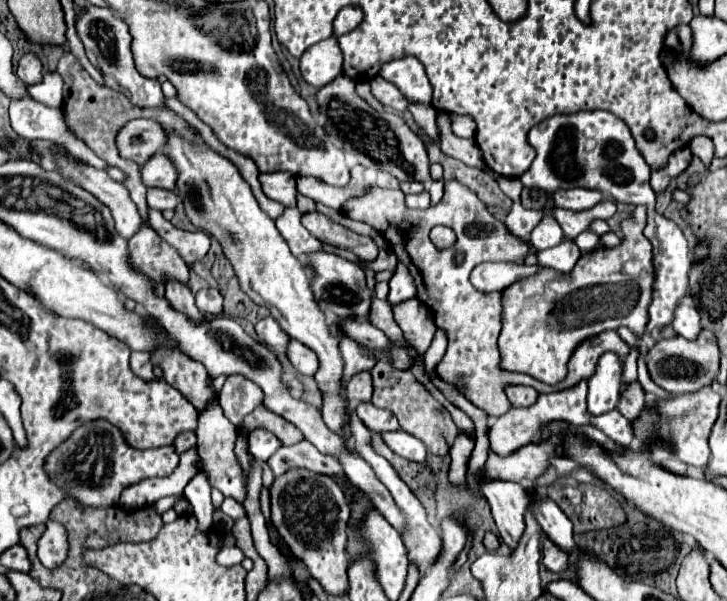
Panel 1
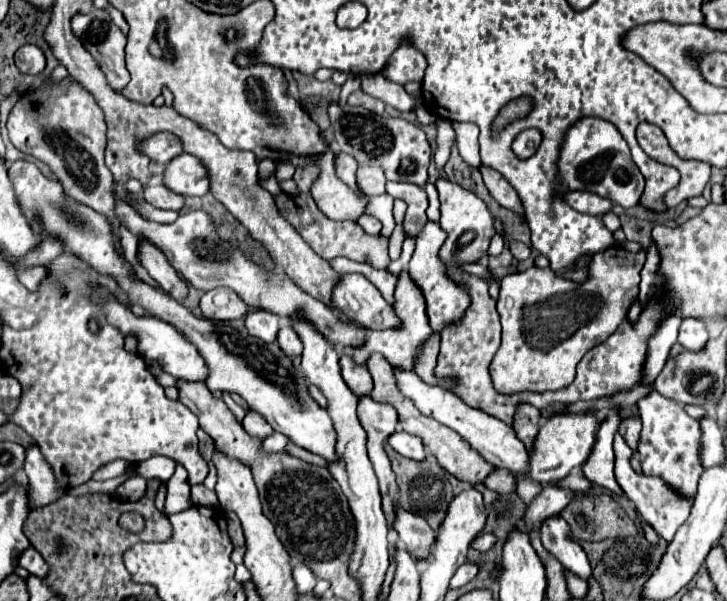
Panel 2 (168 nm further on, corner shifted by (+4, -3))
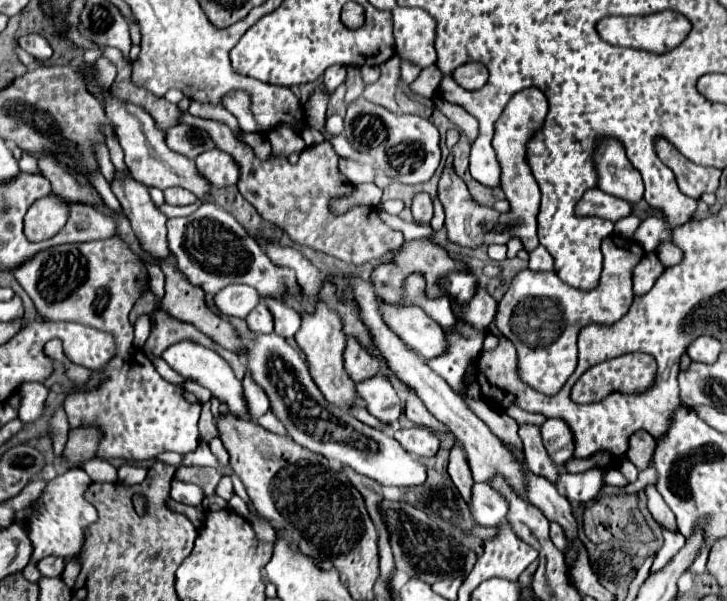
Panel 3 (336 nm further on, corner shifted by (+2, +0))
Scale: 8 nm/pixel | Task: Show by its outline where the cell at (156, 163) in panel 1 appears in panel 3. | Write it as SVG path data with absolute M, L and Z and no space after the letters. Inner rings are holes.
M209 149L195 157L197 173L211 185L211 187L225 187L235 185L239 177L237 165L227 157L227 153L219 149Z

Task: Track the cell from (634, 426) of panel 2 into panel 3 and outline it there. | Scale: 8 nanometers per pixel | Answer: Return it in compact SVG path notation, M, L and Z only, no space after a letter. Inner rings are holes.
M637 431L629 439L627 457L637 465L637 469L645 469L651 463L651 453L655 449L655 439L647 431Z

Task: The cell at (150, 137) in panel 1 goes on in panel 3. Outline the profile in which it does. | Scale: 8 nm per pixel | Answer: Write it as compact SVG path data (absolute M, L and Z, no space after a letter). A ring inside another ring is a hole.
M183 123L167 129L165 131L165 141L167 141L167 147L171 151L181 153L189 159L195 159L205 149L215 147L215 145L211 145L211 141L207 139L207 133L203 129L197 129L193 125L183 125Z

